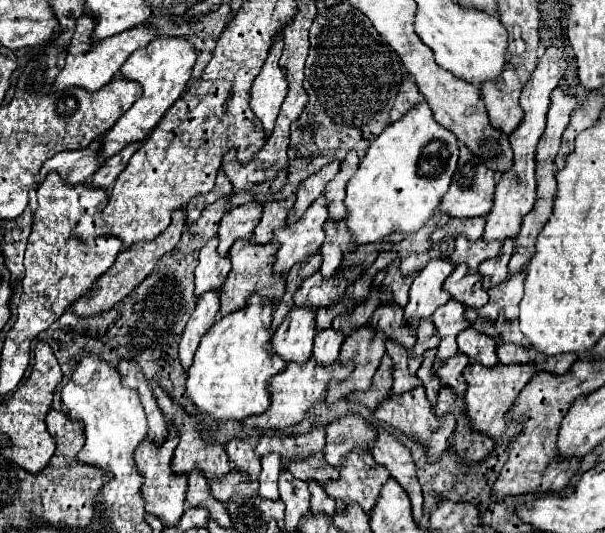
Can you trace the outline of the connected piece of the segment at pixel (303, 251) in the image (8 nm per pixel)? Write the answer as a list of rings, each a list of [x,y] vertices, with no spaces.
[[[319,197],[307,213],[293,225],[277,229],[273,239],[279,243],[279,251],[275,255],[273,273],[287,273],[293,265],[305,261],[307,257],[315,255],[325,239],[323,223],[327,221],[325,213],[325,197]]]

